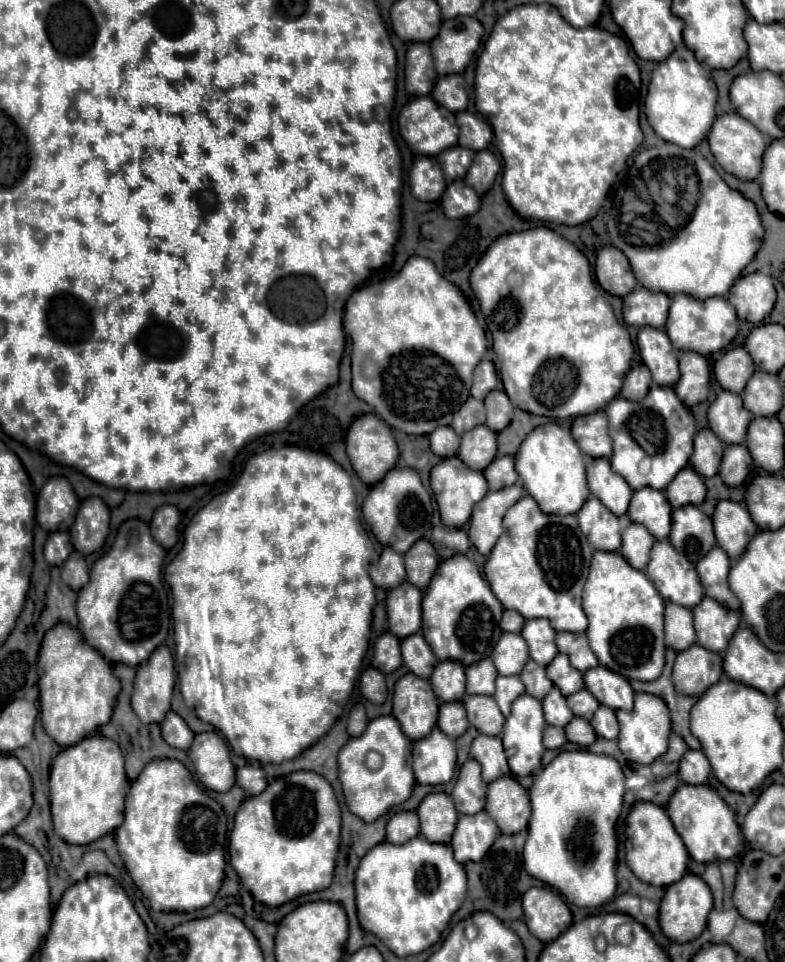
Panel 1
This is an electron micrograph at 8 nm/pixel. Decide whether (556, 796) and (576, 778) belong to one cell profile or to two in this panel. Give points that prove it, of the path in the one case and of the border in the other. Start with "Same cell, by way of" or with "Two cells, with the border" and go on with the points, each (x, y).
Same cell, by way of (561, 783)

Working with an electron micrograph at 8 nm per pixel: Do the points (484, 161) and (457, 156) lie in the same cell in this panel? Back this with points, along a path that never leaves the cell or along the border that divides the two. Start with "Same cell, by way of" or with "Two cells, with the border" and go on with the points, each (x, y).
Two cells, with the border (465, 180), (465, 176), (467, 175), (467, 172), (469, 171), (471, 164), (473, 163), (475, 152)

